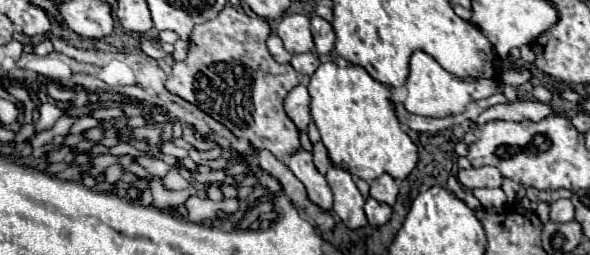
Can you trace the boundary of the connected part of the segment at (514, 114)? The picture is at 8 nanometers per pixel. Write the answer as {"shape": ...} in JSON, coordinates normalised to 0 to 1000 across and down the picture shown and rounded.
{"shape":[[[878,380],[875,396],[861,396],[841,420],[827,420],[817,427],[814,451],[803,467],[807,490],[824,490],[827,475],[837,467],[854,467],[854,475],[915,475],[925,467],[932,451],[939,451],[942,435],[936,427],[932,404],[919,404],[908,388],[885,388]]]}

